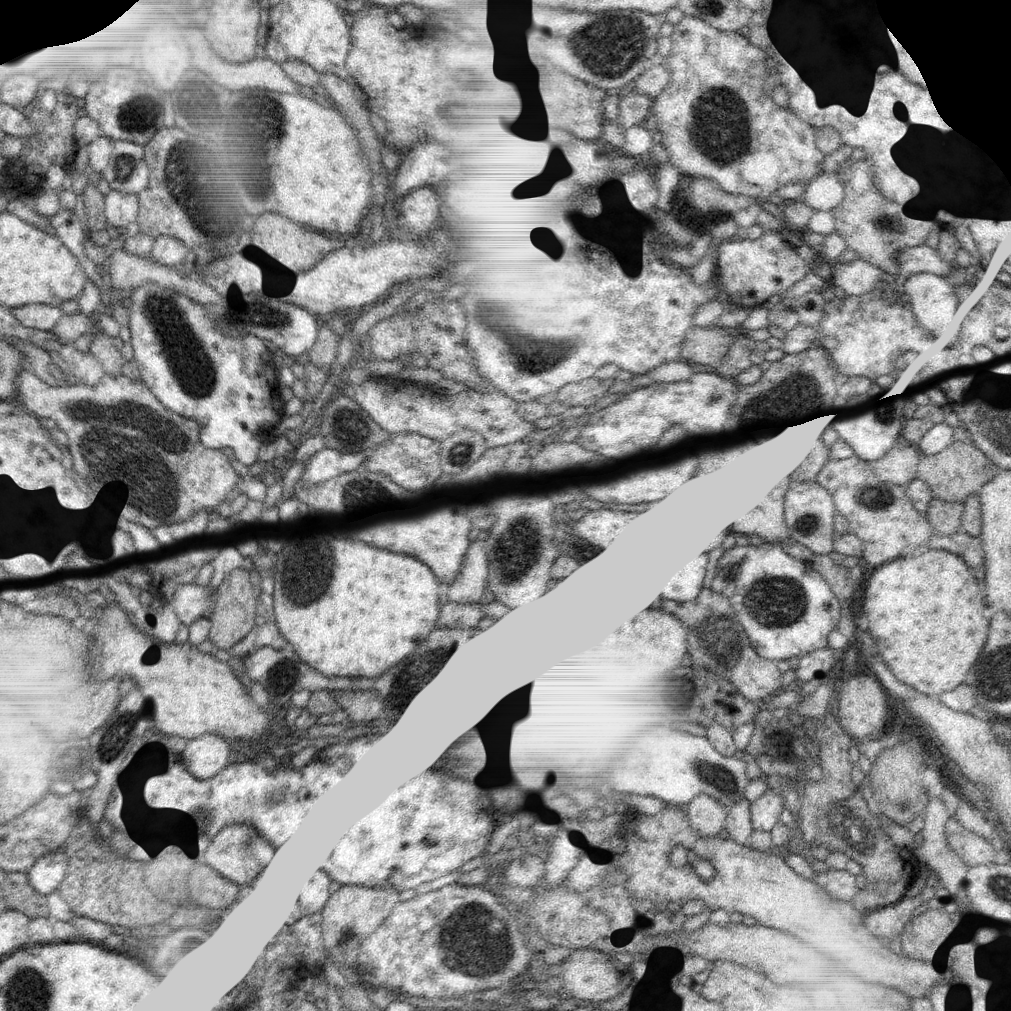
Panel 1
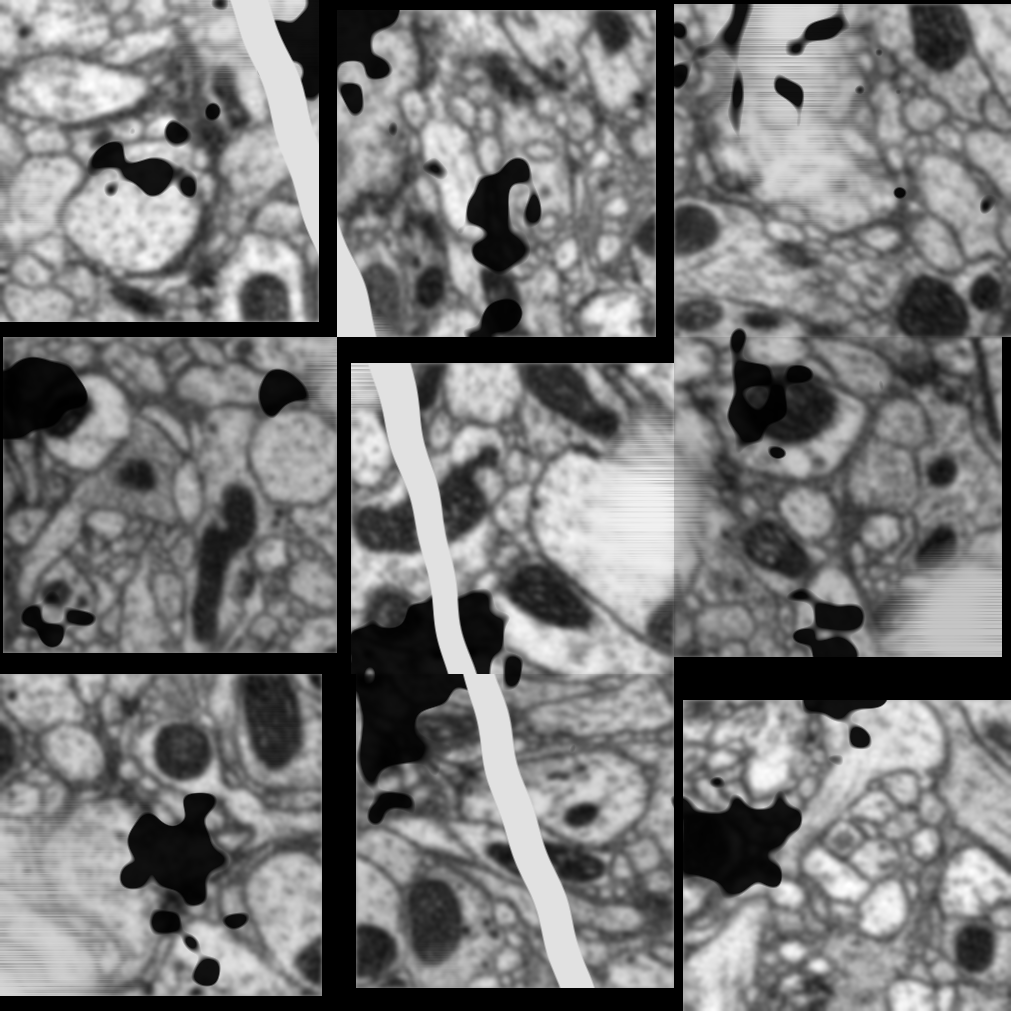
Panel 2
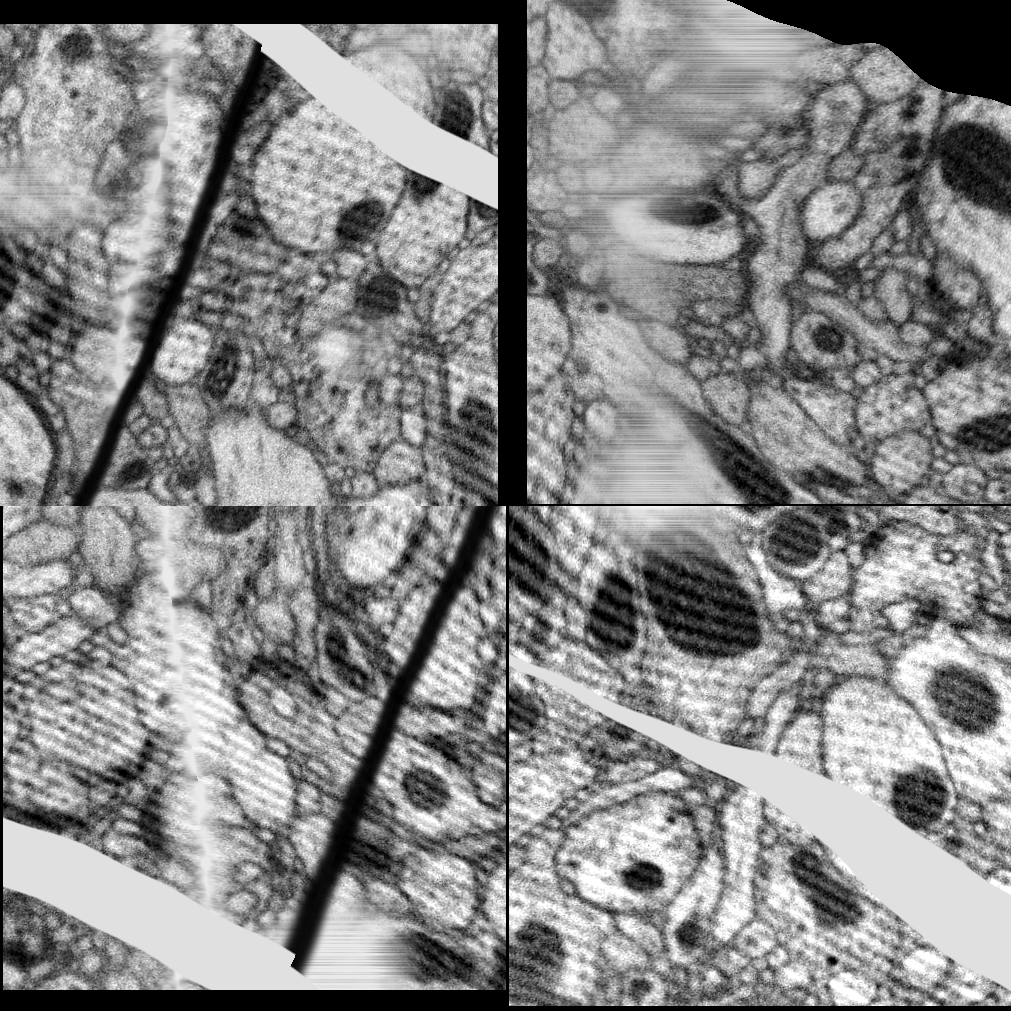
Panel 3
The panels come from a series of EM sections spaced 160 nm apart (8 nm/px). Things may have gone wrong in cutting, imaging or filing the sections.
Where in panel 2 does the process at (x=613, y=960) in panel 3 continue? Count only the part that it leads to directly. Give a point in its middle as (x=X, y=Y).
(x=647, y=860)

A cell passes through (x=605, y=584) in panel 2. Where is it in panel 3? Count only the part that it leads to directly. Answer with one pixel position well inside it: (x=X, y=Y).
(x=335, y=173)

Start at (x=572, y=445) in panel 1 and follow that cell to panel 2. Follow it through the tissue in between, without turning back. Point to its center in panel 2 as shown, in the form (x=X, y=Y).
(x=309, y=581)

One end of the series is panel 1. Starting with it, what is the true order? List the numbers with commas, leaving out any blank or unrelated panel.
1, 2, 3

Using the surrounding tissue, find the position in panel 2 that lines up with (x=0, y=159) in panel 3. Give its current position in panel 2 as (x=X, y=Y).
(x=833, y=252)

